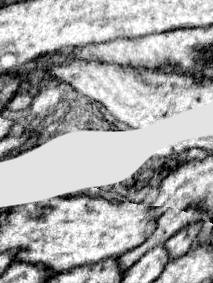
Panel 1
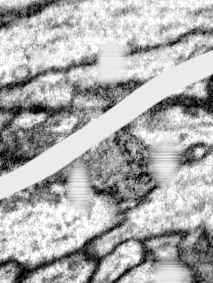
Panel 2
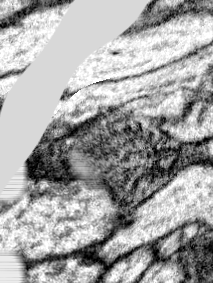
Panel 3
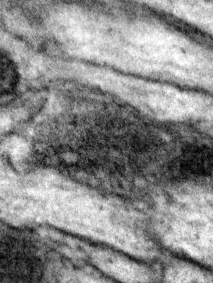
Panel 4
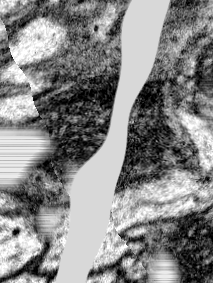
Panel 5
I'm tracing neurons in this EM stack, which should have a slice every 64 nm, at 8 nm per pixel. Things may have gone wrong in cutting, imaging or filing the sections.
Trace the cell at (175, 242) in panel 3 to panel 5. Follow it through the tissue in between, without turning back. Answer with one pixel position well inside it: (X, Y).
(130, 269)

